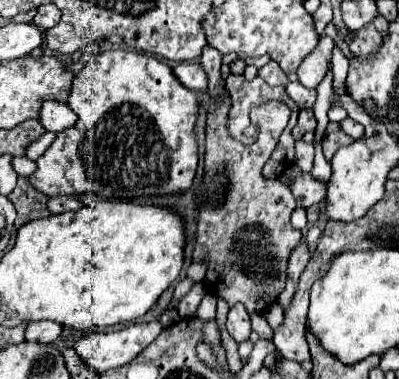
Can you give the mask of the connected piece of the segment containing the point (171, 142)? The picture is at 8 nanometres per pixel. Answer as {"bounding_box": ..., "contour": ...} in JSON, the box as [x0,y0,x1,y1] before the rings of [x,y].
{"bounding_box":[29,48,199,196],"contour":[[[121,48],[99,52],[75,76],[67,104],[79,120],[77,126],[57,134],[55,142],[37,160],[37,172],[31,174],[29,182],[39,192],[47,196],[97,192],[147,196],[183,192],[193,184],[197,170],[197,142],[193,134],[199,116],[197,94],[185,88],[173,70],[155,56]]]}

